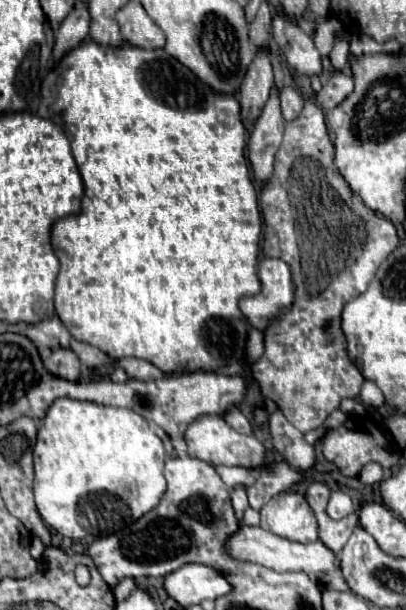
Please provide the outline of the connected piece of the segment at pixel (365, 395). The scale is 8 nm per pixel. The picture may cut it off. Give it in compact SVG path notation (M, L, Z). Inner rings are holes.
M373 381L363 383L359 399L361 399L363 405L371 405L371 407L381 407L383 405L383 393L379 391L379 387Z

